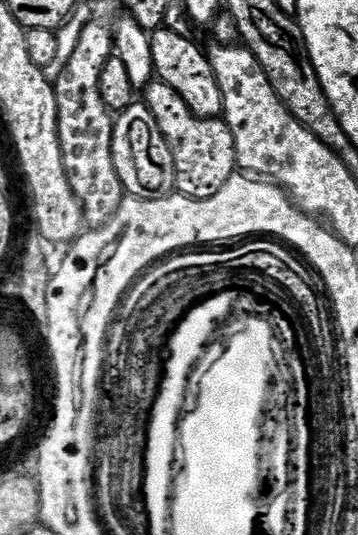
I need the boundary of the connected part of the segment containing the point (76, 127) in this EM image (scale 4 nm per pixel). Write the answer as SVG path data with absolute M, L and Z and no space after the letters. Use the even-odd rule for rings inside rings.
M99 21L88 23L82 29L78 45L66 65L55 76L56 105L58 107L58 137L62 149L64 172L84 211L89 228L98 228L120 207L126 192L120 183L112 160L113 112L103 103L99 92L99 79L109 58L114 55L113 32Z

